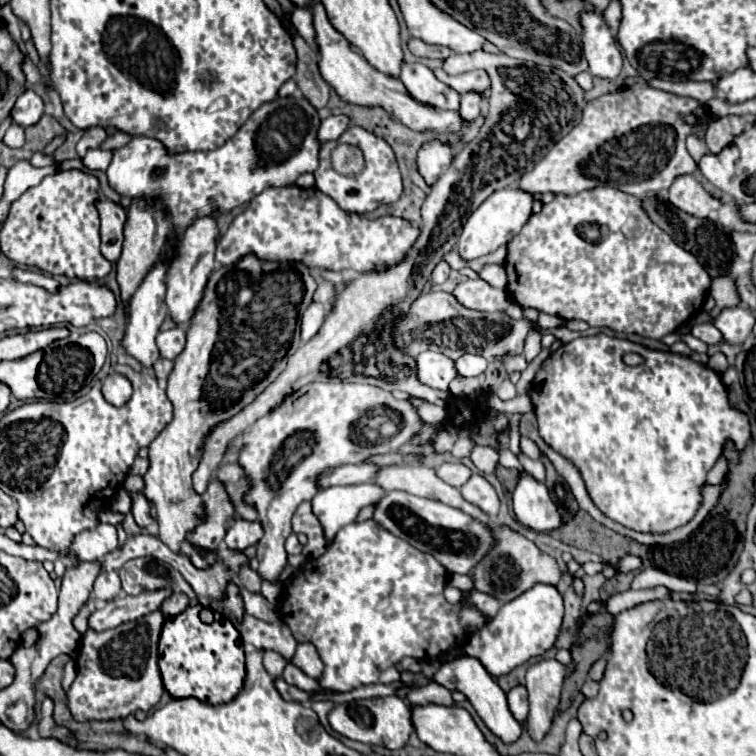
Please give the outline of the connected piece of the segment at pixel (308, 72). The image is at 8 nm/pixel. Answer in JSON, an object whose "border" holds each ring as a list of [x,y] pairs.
{"border":[[[294,35],[294,49],[298,53],[298,69],[296,69],[296,85],[304,93],[304,97],[316,107],[322,109],[328,103],[330,87],[318,73],[318,53],[310,47],[302,37]]]}

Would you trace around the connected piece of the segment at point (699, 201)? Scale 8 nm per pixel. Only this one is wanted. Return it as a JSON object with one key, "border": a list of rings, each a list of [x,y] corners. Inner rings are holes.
{"border":[[[694,175],[678,177],[672,183],[670,203],[694,217],[708,217],[712,209],[718,209],[722,205],[722,201],[714,199],[704,187],[704,183],[698,181]]]}

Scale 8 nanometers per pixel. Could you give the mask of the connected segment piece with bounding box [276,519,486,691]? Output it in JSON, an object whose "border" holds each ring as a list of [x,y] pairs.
{"border":[[[372,519],[364,523],[350,523],[342,527],[326,553],[318,559],[306,559],[294,579],[284,587],[284,597],[276,607],[282,621],[294,633],[298,643],[310,641],[322,657],[324,671],[318,683],[328,691],[352,691],[360,685],[378,683],[378,675],[396,665],[402,657],[414,657],[420,661],[436,659],[438,653],[446,653],[450,647],[464,643],[464,639],[478,631],[486,621],[482,615],[466,607],[469,592],[463,592],[458,605],[450,605],[444,599],[446,569],[438,565],[430,553],[414,549],[408,541],[384,531]]]}

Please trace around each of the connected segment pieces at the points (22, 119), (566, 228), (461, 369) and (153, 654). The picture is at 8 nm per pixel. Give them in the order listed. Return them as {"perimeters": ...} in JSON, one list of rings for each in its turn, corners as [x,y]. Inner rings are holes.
{"perimeters":[[[[24,91],[12,109],[12,119],[20,127],[30,127],[30,125],[38,123],[42,113],[44,113],[42,97],[34,91]]],[[[598,187],[574,197],[556,195],[540,213],[532,213],[524,229],[508,245],[506,275],[508,295],[520,307],[534,307],[540,313],[560,319],[586,321],[590,327],[606,327],[616,333],[636,333],[660,339],[690,321],[702,307],[710,287],[710,275],[698,259],[678,247],[668,233],[654,225],[642,209],[642,201],[614,187]]],[[[464,353],[458,361],[456,361],[456,369],[460,375],[464,377],[474,377],[480,375],[486,369],[486,359],[482,355],[472,355],[472,353]]],[[[154,611],[150,615],[140,617],[140,621],[130,621],[102,633],[88,629],[82,635],[76,657],[78,675],[68,691],[68,709],[76,721],[124,721],[128,715],[136,711],[148,713],[160,701],[164,693],[164,685],[158,669],[158,639],[160,639],[162,623],[164,623],[162,613]]]]}

